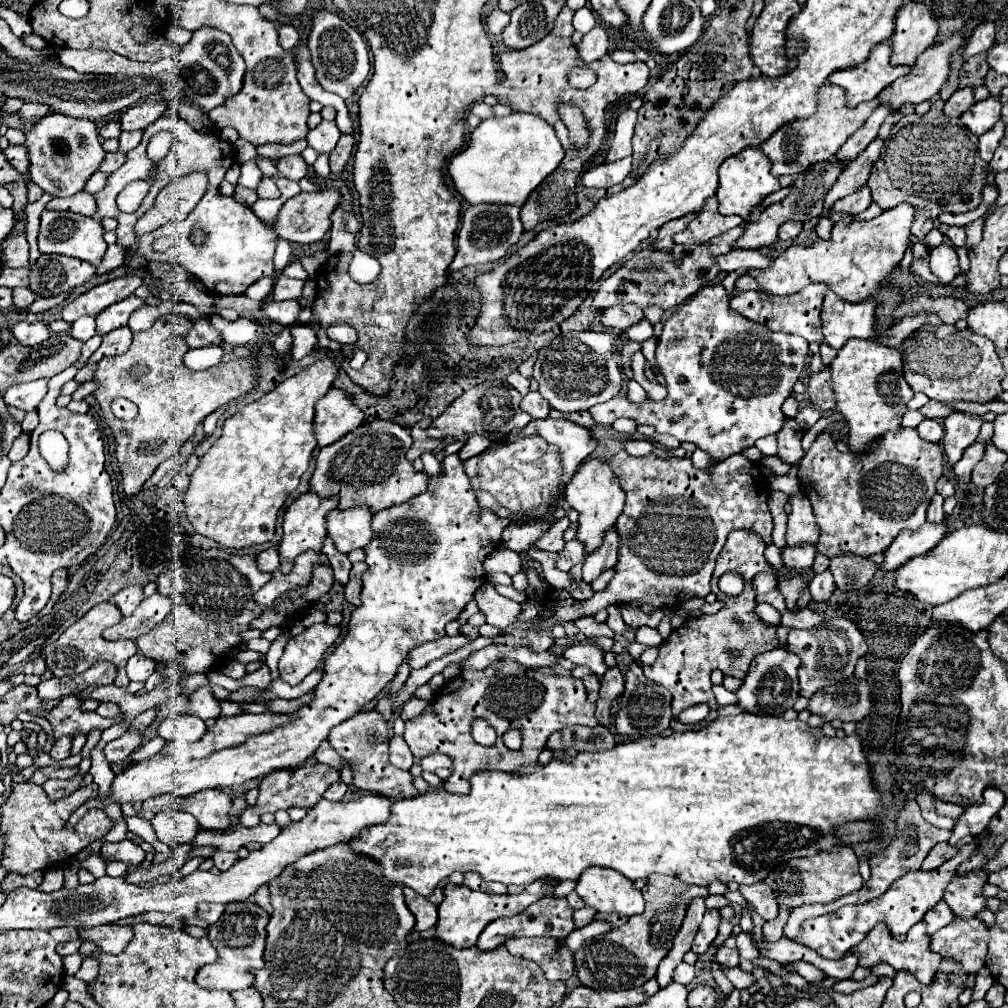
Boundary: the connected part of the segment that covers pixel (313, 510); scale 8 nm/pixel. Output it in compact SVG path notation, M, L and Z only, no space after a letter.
M306 492L302 494L284 514L284 534L282 534L282 540L280 540L280 546L278 546L278 552L280 552L280 570L282 572L290 572L292 564L294 564L294 558L306 550L316 550L320 552L322 548L322 538L326 536L326 516L330 510L334 510L338 506L338 498L336 496L330 496L330 498L320 498L316 496L314 492Z

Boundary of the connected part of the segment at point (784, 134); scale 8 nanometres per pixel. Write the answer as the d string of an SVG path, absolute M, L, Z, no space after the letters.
M828 82L820 88L818 102L820 106L814 116L804 120L792 120L792 124L778 128L764 144L760 144L762 152L772 160L772 174L776 178L784 174L800 174L814 162L832 160L844 144L844 140L848 140L848 136L852 136L852 132L856 132L866 122L866 118L878 108L876 100L850 108L846 104L846 92Z

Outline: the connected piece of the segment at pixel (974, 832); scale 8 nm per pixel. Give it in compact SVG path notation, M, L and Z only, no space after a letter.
M988 786L988 790L984 790L982 802L976 802L964 808L964 814L958 818L952 830L952 838L948 842L956 844L964 836L978 836L990 824L990 820L998 814L1004 802L1006 802L1006 796L998 792L998 788Z

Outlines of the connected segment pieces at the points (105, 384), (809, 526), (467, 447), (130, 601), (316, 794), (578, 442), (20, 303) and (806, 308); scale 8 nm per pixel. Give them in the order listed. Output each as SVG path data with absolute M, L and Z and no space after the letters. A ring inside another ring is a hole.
M164 314L152 324L152 328L134 334L134 342L126 354L102 358L98 362L98 370L94 372L94 382L98 388L92 396L98 400L116 438L116 458L124 478L124 494L128 494L128 498L142 490L144 482L154 474L154 470L180 450L180 446L194 434L196 426L210 412L228 404L230 400L236 400L254 386L256 374L250 360L222 362L220 366L194 372L184 366L186 352L188 344L184 342L184 336L172 334L170 314ZM132 364L146 364L150 372L138 382L130 380L128 368ZM118 396L124 396L138 406L138 416L134 420L120 422L112 416L110 402Z
M798 492L790 498L792 502L792 514L788 516L788 532L786 532L786 544L790 548L800 544L816 544L818 540L818 526L812 514L810 500Z
M468 436L464 446L458 452L459 458L462 461L468 460L470 456L476 456L476 454L484 452L488 446L490 446L490 442L486 438L482 438L482 436Z
M128 586L128 588L124 588L124 590L120 590L114 598L112 598L112 602L122 610L122 614L124 616L130 616L136 608L138 608L138 604L144 600L144 594L142 594L142 588L140 586Z
M306 762L302 766L296 766L296 768L284 768L284 770L276 770L268 776L264 776L262 784L260 784L260 796L256 800L254 806L246 808L240 816L240 822L242 826L246 828L252 828L256 824L260 824L260 816L264 812L276 812L276 810L288 810L288 808L306 808L310 810L324 794L324 790L328 790L330 784L334 784L336 780L340 780L340 772L336 772L334 768L320 768L320 764L312 764L312 762Z
M532 420L524 428L510 432L518 436L540 436L542 440L558 446L560 464L562 464L562 484L564 488L576 474L578 466L594 452L596 442L590 430L568 422L568 420Z
M14 288L12 298L14 298L14 306L24 310L24 308L28 308L36 300L36 294L30 288Z
M810 284L810 286L802 288L800 292L788 294L788 296L772 296L766 292L748 290L748 292L740 292L738 296L732 296L730 308L734 312L746 316L752 322L768 326L774 332L798 334L798 336L806 338L808 342L822 342L824 334L822 334L822 322L820 322L820 304L824 302L824 294L828 290L830 290L828 284Z

